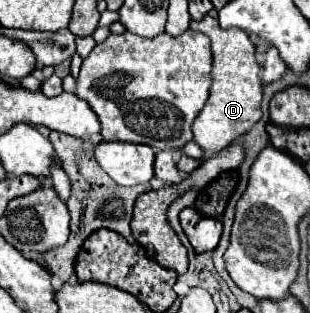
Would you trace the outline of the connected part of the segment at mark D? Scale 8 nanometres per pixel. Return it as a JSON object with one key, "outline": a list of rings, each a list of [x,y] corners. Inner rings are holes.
{"outline":[[[206,16],[202,22],[192,22],[192,30],[198,30],[212,40],[214,68],[212,68],[212,88],[206,106],[200,110],[192,124],[194,142],[206,152],[220,152],[230,146],[234,140],[242,138],[260,118],[262,102],[262,82],[260,82],[260,64],[256,62],[256,46],[250,42],[250,36],[238,28],[222,28],[216,18]]]}

